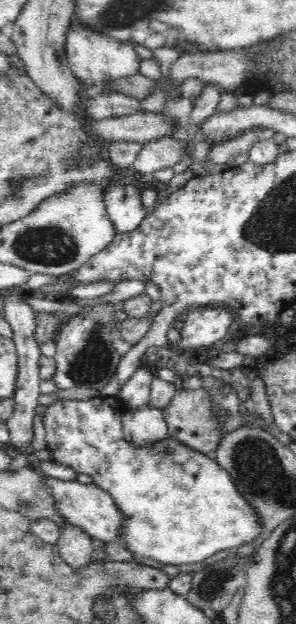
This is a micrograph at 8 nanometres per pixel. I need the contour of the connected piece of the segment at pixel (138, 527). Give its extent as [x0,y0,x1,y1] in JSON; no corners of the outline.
[42,396,262,565]

